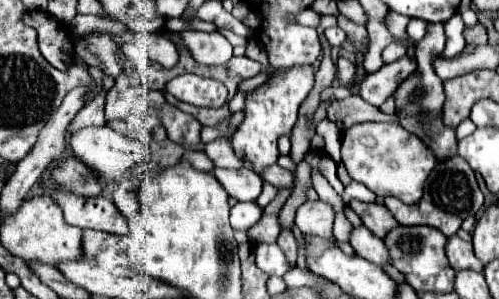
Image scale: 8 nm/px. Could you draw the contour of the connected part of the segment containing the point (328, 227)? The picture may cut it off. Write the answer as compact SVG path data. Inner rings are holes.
M306 201L304 205L298 207L294 223L304 235L318 235L332 239L332 221L334 221L334 211L330 205L322 201Z

